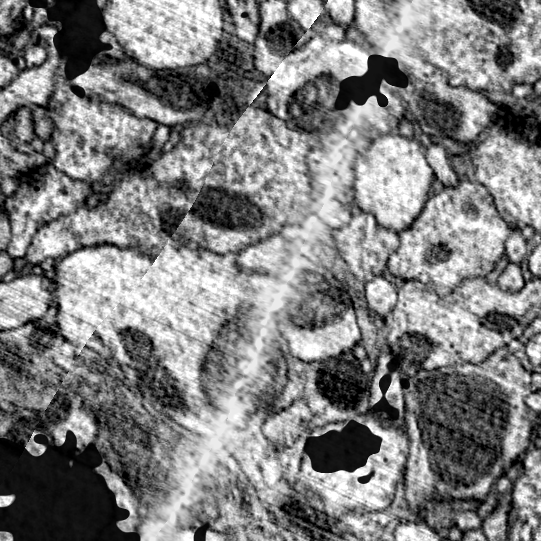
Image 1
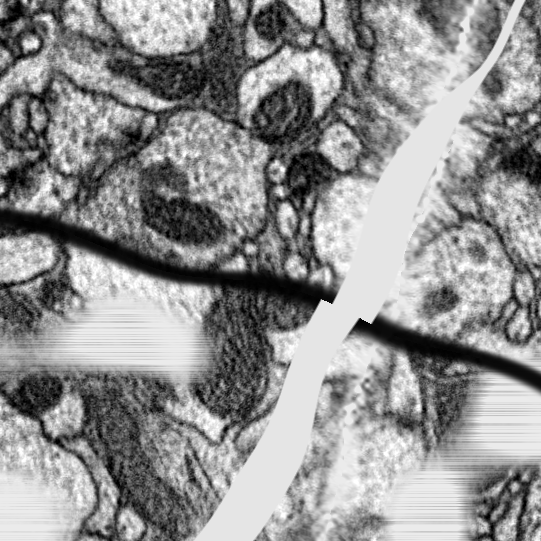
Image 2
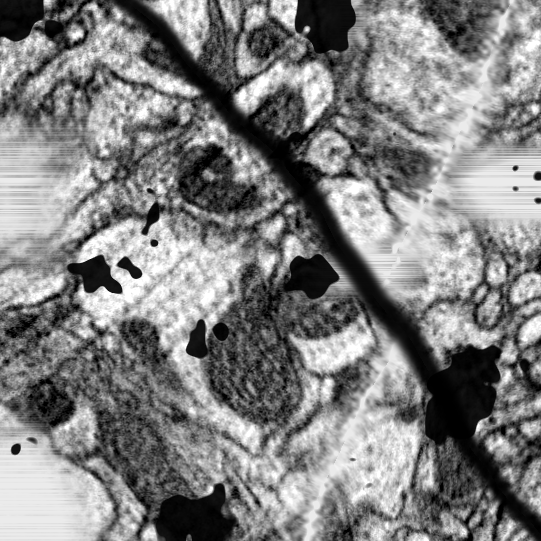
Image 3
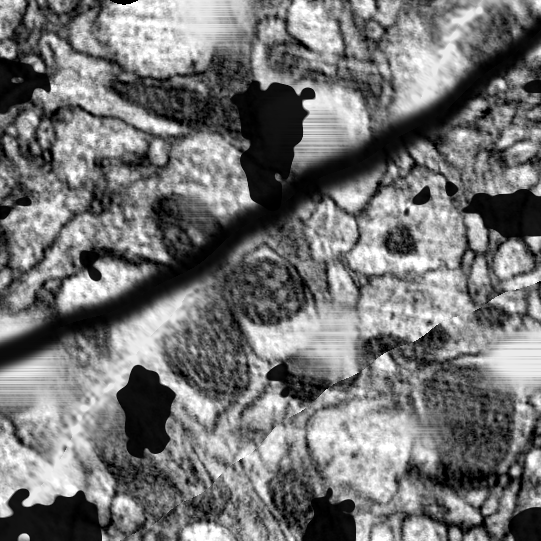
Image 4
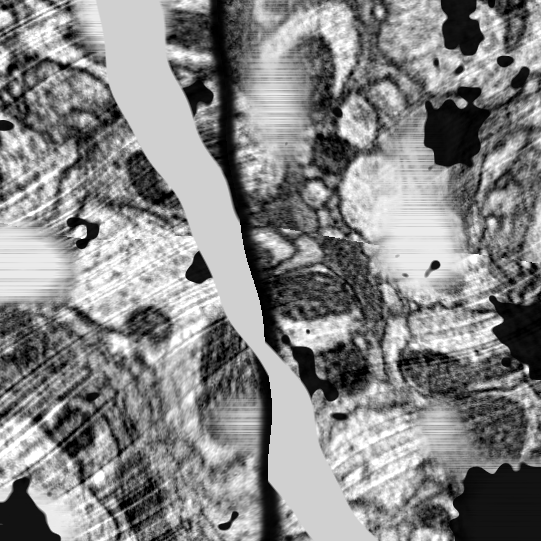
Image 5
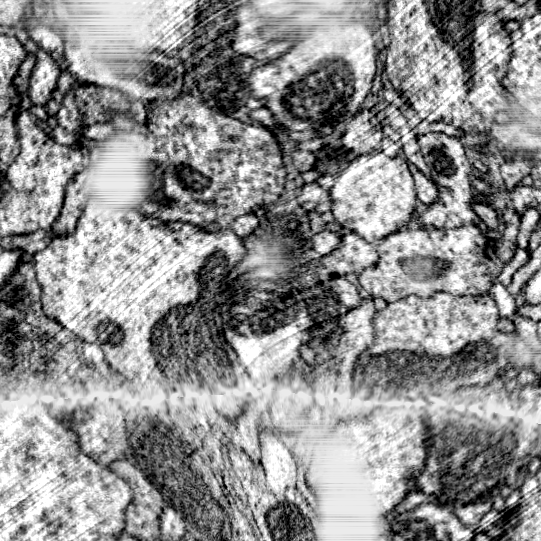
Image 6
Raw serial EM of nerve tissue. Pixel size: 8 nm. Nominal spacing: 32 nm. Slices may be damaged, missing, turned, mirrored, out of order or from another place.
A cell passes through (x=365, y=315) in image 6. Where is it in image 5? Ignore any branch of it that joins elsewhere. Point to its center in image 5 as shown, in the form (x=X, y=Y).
(x=398, y=335)

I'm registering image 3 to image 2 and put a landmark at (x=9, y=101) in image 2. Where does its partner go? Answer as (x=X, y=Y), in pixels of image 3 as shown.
(x=52, y=91)

